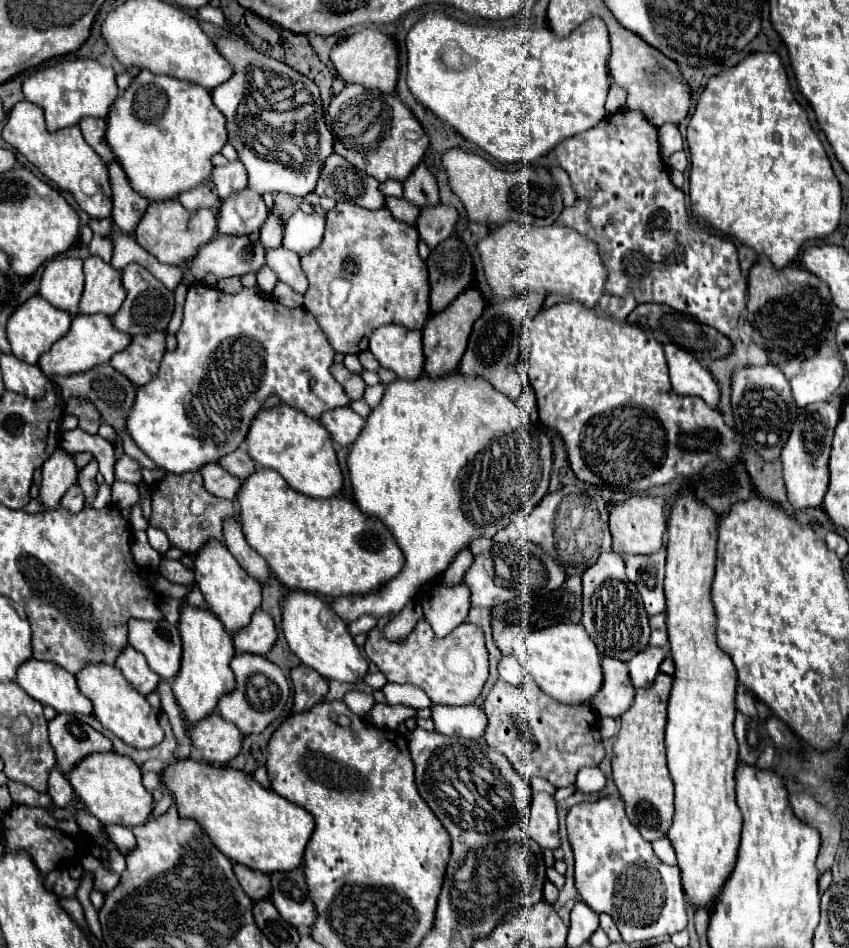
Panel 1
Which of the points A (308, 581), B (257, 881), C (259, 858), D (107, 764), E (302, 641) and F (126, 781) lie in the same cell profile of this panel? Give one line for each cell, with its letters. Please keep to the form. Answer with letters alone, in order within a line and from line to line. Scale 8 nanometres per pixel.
A
B
C
D F
E

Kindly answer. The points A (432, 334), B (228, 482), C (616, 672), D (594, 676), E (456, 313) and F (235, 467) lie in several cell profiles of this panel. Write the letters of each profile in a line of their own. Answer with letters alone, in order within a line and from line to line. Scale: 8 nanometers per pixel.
A E
B
C
D
F

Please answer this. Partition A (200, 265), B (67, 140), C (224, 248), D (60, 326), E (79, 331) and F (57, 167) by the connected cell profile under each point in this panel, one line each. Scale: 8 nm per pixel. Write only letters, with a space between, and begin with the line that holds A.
A C
B F
D
E

